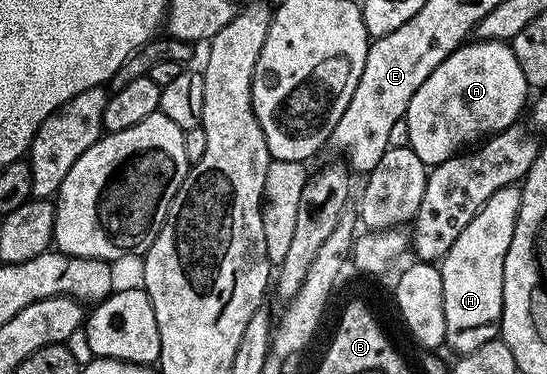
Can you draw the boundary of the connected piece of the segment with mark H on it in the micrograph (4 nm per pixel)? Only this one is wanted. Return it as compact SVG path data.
M514 184L507 188L499 188L483 208L459 232L455 244L451 244L449 251L439 263L443 276L443 316L447 320L445 346L453 349L454 355L475 352L487 340L498 337L501 332L501 313L503 312L503 264L507 260L507 248L511 248L511 236L515 236L515 224L521 207L521 186Z

